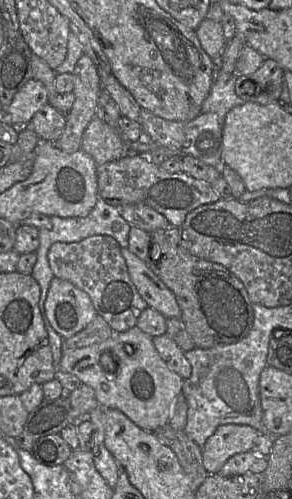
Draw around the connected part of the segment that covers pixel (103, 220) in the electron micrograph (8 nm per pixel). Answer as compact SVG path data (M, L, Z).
M98 195L97 201L89 212L88 215L83 217L58 217L49 216L51 219L51 229L40 228L39 229L39 247L36 251L37 260L31 272L32 277L37 281L40 286L40 298L39 309L43 320L46 318L44 303L47 297L48 289L51 280L54 278L54 274L49 266L48 251L52 244L56 242L74 243L82 241L85 238L95 235L107 235L114 238L122 248L128 247L128 235L131 225L126 222L116 207L107 203L101 196Z

